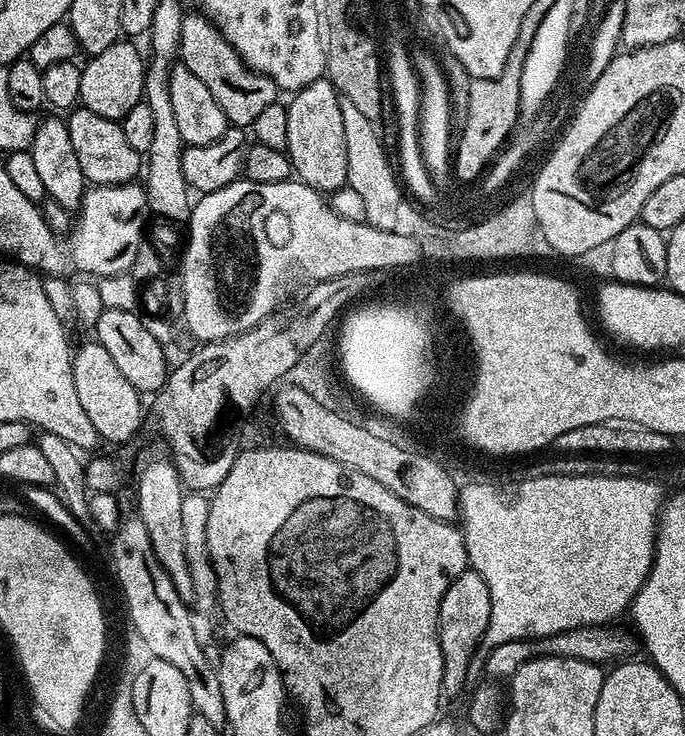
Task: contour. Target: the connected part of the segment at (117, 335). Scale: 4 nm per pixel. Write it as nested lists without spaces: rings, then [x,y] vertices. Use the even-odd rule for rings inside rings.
[[[104,308],[94,327],[94,340],[95,343],[106,346],[110,358],[114,358],[118,370],[122,370],[123,376],[130,381],[130,386],[134,386],[141,394],[155,394],[168,381],[170,363],[168,364],[168,356],[164,353],[165,345],[150,334],[144,325],[144,319],[139,311]]]

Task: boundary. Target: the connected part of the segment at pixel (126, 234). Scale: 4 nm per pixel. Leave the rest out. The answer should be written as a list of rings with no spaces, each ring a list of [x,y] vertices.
[[[139,183],[89,187],[67,237],[69,262],[78,271],[93,272],[97,278],[127,273],[138,253],[140,242],[145,239],[144,215],[148,216],[149,212],[147,194]]]

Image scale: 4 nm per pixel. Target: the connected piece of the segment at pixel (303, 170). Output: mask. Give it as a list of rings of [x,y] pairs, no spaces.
[[[321,78],[295,93],[287,101],[288,159],[300,183],[308,184],[321,194],[333,194],[348,183],[344,169],[344,128],[340,128],[345,105],[331,80]]]

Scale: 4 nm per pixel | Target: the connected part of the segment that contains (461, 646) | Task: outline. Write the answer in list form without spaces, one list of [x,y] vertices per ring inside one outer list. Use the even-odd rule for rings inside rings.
[[[471,570],[458,574],[458,578],[452,580],[452,585],[442,598],[438,622],[444,667],[443,695],[456,696],[468,680],[468,671],[472,668],[472,655],[475,654],[476,647],[481,647],[484,632],[490,622],[490,589],[486,586],[486,578]]]

